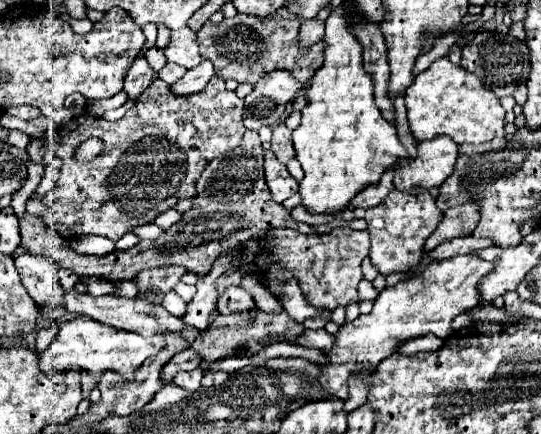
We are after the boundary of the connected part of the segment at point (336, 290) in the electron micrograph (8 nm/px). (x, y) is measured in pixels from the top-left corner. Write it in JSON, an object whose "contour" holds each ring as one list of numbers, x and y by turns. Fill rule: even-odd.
{"contour":[[349,226,345,228,335,228,329,234,301,234,297,230,269,230,253,236,253,240,245,242,241,248,231,248,227,250,231,256,237,258,237,264,233,264,231,270,227,270,217,282,215,288,219,296,229,288,229,286,241,286,241,280,249,274,257,278,259,284,263,284,271,296,279,298,277,290,269,288,269,272,267,264,279,264,285,272,279,278,279,282,285,282,289,278,298,281,299,288,305,296,305,300,315,306,315,308,337,308,337,306,347,306,359,300,357,284,363,280,361,272,361,260,369,254,369,234,367,230,359,232]]}

